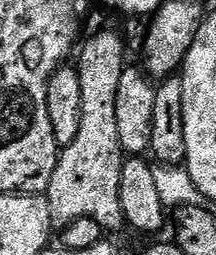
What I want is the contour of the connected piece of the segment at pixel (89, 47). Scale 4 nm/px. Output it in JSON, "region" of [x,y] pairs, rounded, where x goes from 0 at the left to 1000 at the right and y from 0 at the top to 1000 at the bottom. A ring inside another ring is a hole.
{"region":[[[463,122],[431,153],[407,153],[366,188],[370,247],[361,243],[361,275],[370,282],[370,314],[380,318],[380,490],[361,506],[361,537],[343,537],[343,553],[324,553],[324,569],[306,569],[269,608],[259,627],[259,659],[250,663],[250,694],[231,694],[231,725],[213,753],[213,776],[231,804],[231,867],[245,894],[292,898],[319,890],[347,859],[380,851],[417,851],[417,867],[454,867],[454,882],[472,882],[491,898],[519,890],[579,886],[574,839],[565,835],[565,773],[551,769],[551,745],[565,741],[565,647],[579,631],[574,588],[565,584],[565,553],[546,553],[546,455],[537,455],[532,404],[546,396],[546,314],[565,302],[583,235],[574,235],[574,153],[537,122]]]}

